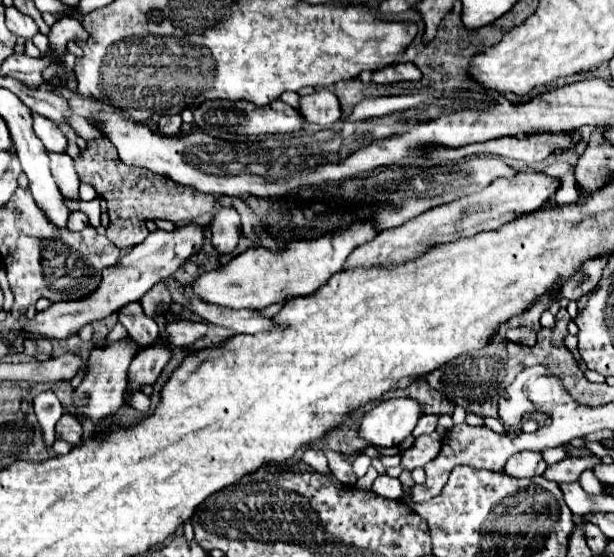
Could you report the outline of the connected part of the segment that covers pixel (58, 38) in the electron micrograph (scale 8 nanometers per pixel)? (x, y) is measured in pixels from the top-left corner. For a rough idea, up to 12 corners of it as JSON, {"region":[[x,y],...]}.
{"region":[[77,17],[57,19],[49,32],[51,53],[59,59],[71,39],[87,33]]}

